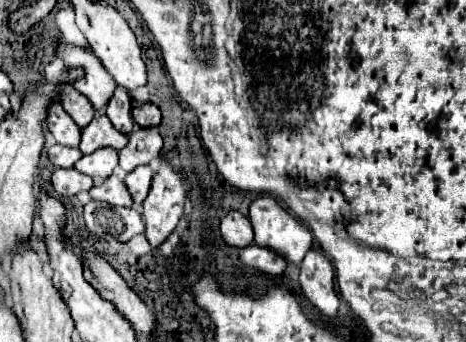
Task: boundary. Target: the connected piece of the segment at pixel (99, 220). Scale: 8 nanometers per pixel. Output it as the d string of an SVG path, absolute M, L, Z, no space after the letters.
M91 201L85 205L83 211L85 225L91 231L91 235L99 239L123 239L129 241L133 235L139 235L145 231L143 217L127 207L115 207L109 203L97 203Z

